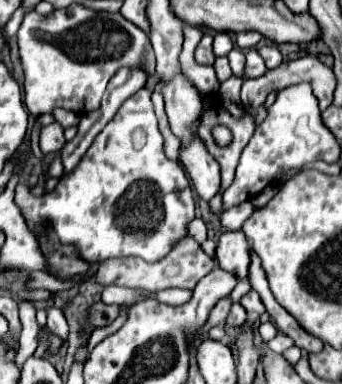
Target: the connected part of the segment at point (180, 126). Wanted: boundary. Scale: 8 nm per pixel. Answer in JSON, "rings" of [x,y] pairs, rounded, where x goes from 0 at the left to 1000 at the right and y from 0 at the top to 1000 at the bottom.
{"rings":[[[518,190],[494,211],[465,211],[453,237],[471,242],[482,258],[482,289],[494,305],[500,341],[535,372],[547,372],[553,326],[588,299],[588,242],[541,201],[541,190]]]}

